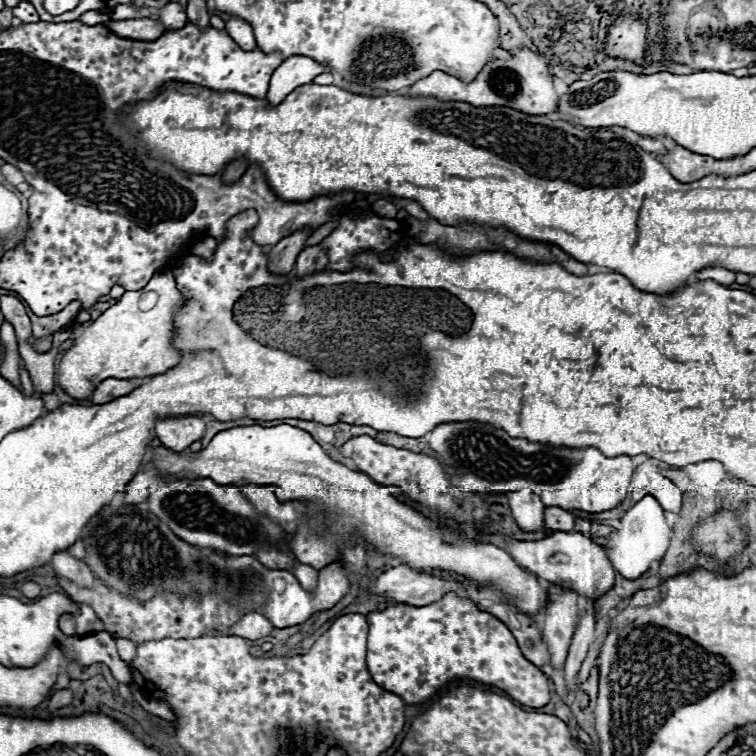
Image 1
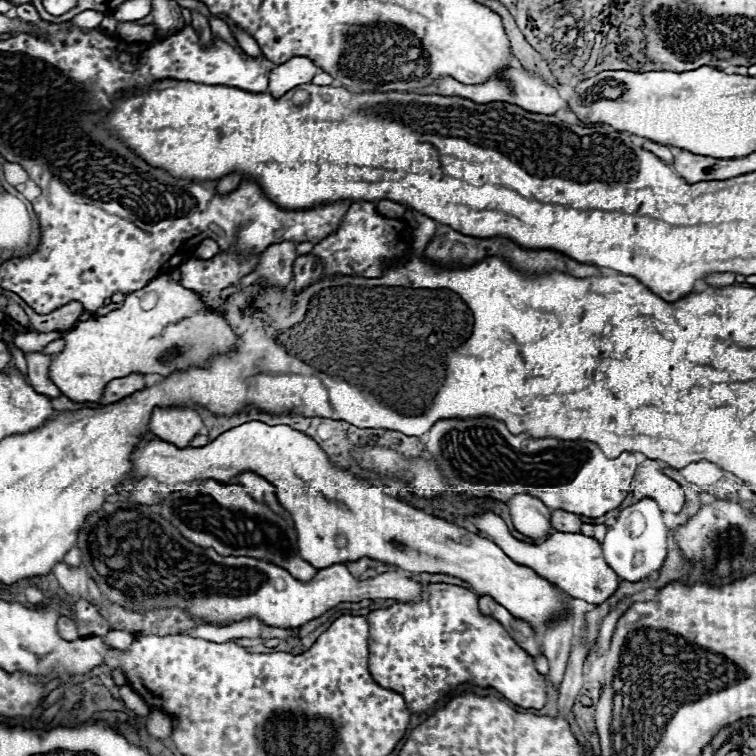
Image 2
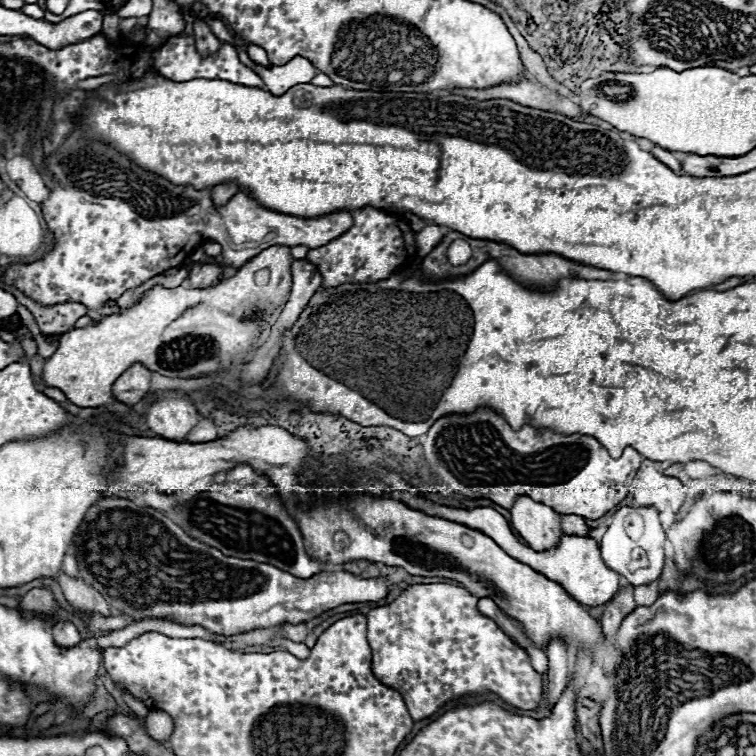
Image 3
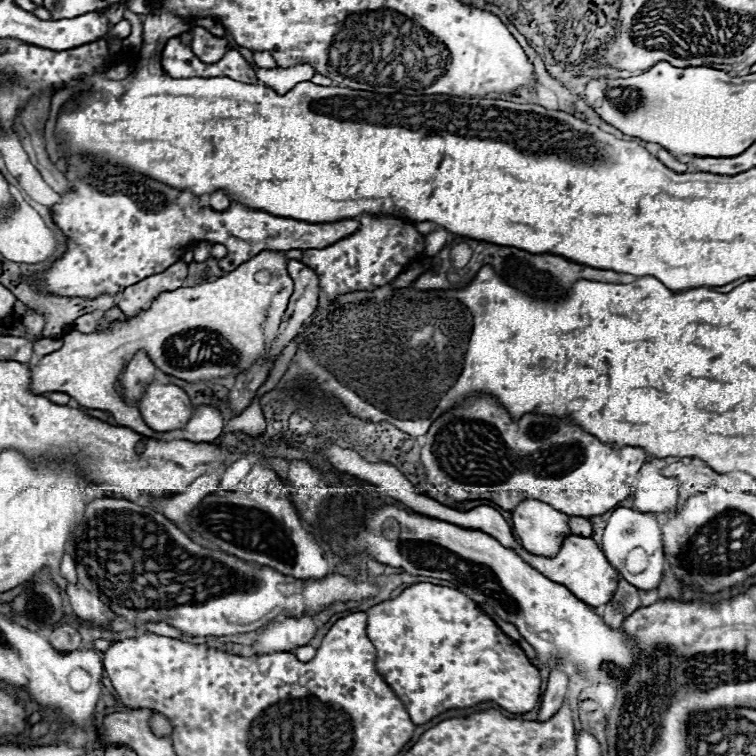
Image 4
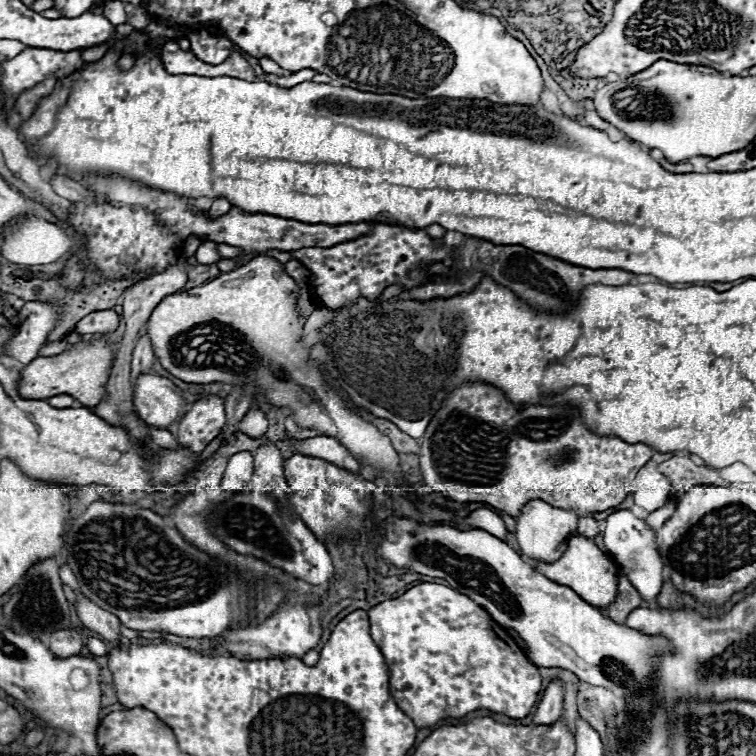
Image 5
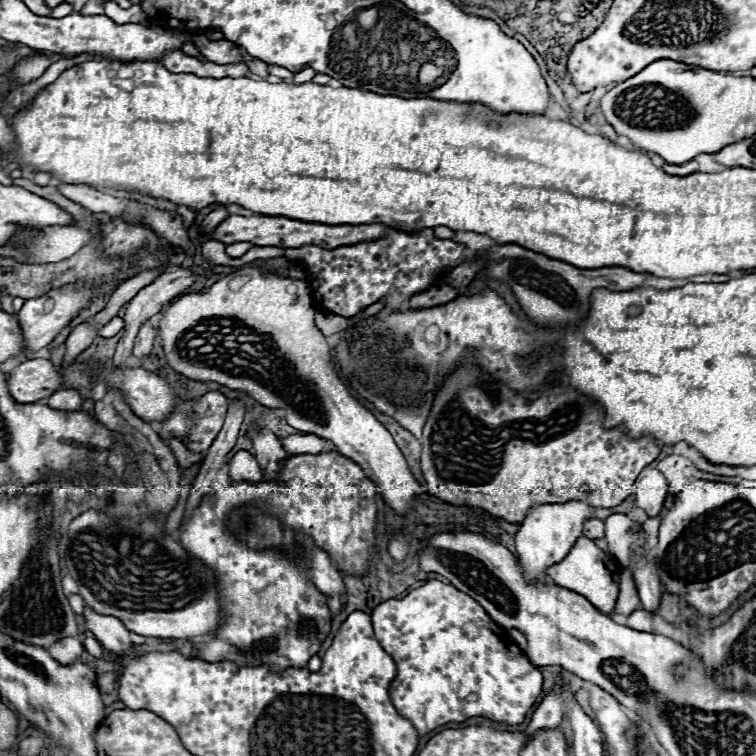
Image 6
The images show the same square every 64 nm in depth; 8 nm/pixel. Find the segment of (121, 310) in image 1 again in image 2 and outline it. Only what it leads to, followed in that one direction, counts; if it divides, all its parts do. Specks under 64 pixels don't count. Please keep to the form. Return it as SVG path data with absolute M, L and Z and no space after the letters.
M160 274L158 278L150 280L146 288L126 294L126 300L120 308L108 312L106 316L78 322L64 336L64 342L66 348L50 364L52 382L74 402L98 402L104 386L114 378L124 378L126 374L168 376L178 370L188 370L190 366L204 366L210 356L228 352L228 348L236 344L236 336L220 314L204 310L198 294L182 288L178 282L172 282L168 274Z

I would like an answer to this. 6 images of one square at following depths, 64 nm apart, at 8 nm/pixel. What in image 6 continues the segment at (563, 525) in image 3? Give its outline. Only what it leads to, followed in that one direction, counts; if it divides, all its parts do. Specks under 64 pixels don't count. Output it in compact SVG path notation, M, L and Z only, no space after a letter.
M588 518L584 522L584 536L586 538L592 538L592 540L602 538L604 536L604 522L602 520L596 520L596 518Z

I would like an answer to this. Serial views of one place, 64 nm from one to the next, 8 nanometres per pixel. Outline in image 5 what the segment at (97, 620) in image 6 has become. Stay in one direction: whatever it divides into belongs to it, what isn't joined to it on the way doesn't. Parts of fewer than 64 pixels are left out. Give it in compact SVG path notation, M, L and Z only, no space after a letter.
M76 590L76 612L78 618L86 628L92 632L98 632L108 642L118 642L120 636L120 620L110 614L108 610L102 610L96 602L90 602L84 594Z

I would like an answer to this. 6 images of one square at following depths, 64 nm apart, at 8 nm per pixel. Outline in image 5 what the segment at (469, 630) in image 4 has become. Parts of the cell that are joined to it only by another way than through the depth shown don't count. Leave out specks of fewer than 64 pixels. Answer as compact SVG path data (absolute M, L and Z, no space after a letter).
M422 582L402 596L384 600L368 610L370 634L384 654L390 672L390 694L396 704L414 720L418 728L428 728L448 716L466 716L472 710L486 708L510 718L524 718L538 700L542 678L538 668L530 664L522 648L506 634L506 630L490 618L490 614L468 596L442 584Z

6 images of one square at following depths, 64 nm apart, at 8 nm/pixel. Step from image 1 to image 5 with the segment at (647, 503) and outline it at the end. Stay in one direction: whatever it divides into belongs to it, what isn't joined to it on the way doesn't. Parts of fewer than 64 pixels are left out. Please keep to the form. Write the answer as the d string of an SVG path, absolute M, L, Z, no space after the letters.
M618 510L606 518L604 546L608 556L622 568L632 586L642 594L644 600L658 596L662 588L662 558L656 548L656 532L646 524L646 520L636 518L630 510Z

